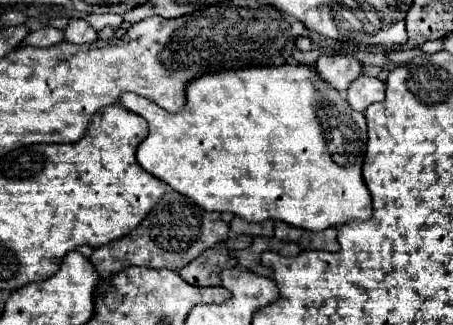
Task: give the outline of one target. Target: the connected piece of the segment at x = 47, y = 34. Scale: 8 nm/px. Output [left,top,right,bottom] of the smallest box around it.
[23,26,63,46]

